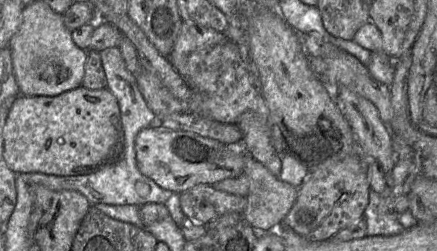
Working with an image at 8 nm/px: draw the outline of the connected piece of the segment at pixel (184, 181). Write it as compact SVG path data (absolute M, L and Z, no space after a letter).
M163 127L142 129L135 139L136 162L139 171L163 189L180 194L196 185L212 185L243 173L249 156L242 140L224 144L190 131L175 131Z

